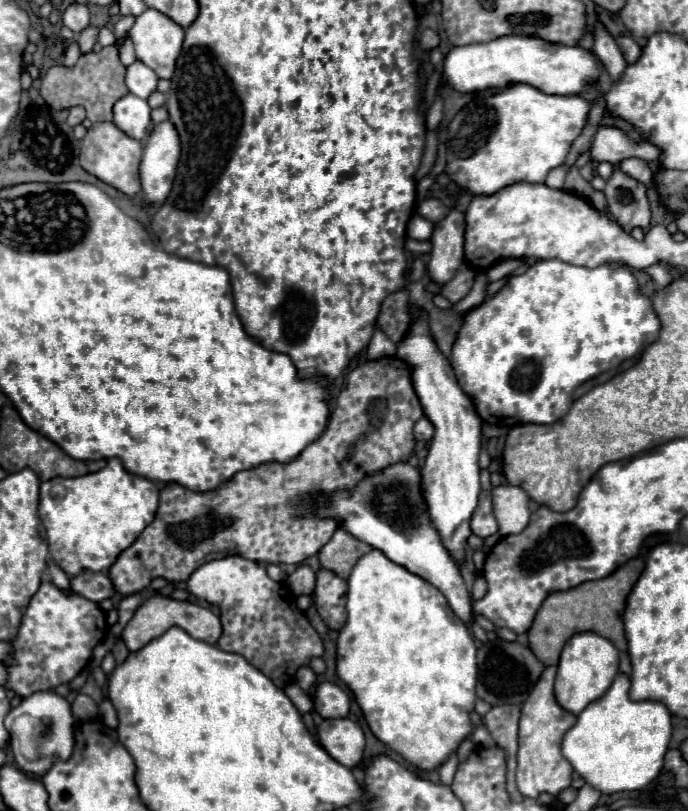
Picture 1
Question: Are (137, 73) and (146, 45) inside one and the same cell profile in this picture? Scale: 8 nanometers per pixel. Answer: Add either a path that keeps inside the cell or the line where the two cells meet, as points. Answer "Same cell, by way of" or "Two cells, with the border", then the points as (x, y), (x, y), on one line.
Two cells, with the border (137, 59), (142, 64), (148, 66), (148, 68), (151, 68), (158, 75), (159, 79)

